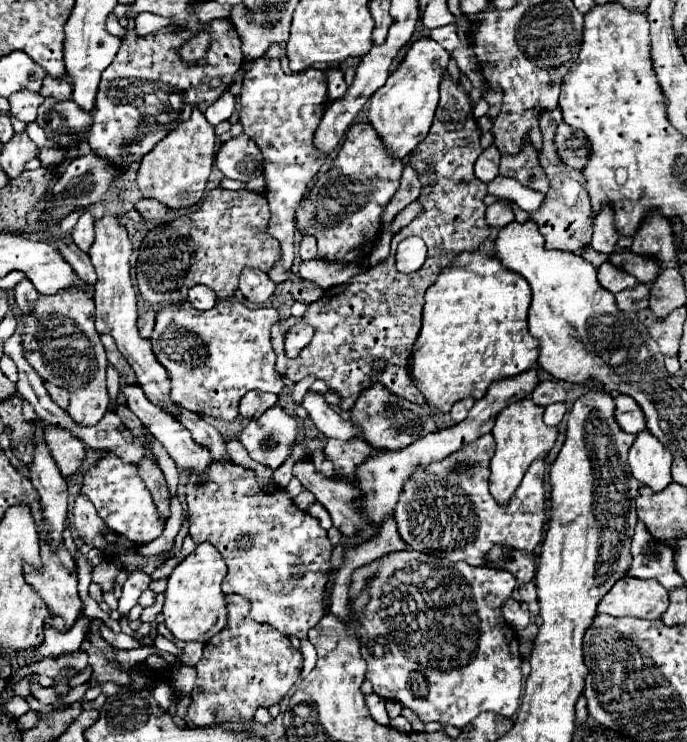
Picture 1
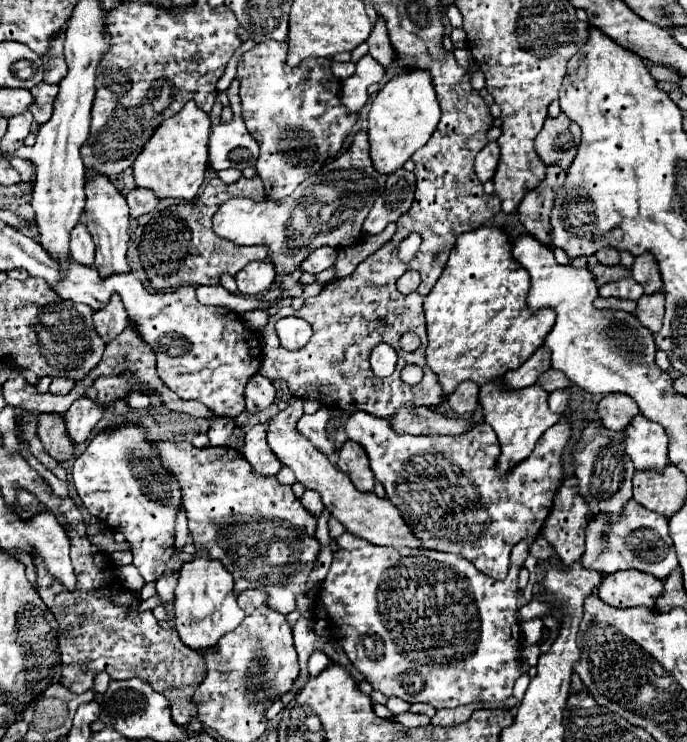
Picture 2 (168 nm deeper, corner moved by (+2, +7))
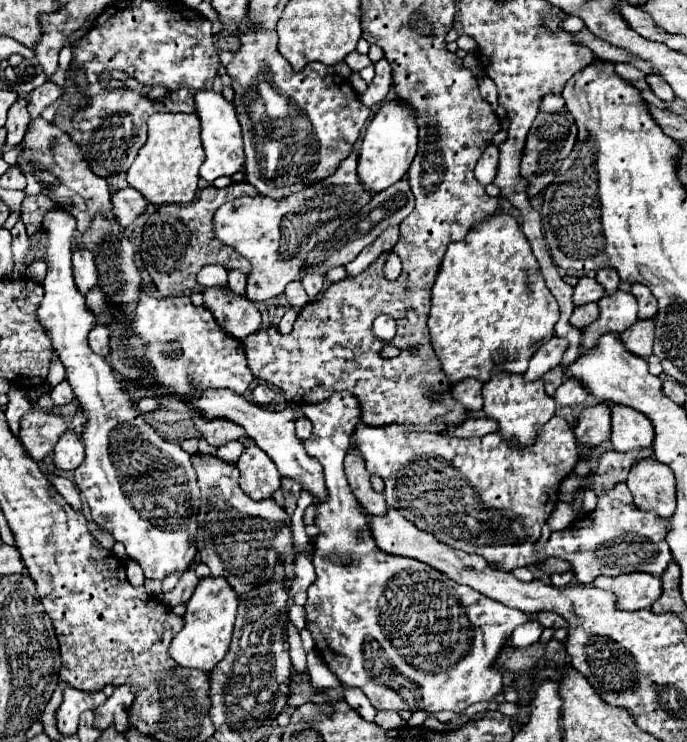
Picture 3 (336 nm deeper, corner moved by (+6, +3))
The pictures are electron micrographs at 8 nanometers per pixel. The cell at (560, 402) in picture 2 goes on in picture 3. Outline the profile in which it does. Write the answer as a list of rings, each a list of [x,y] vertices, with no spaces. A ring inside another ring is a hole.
[[[566,379],[554,393],[556,405],[578,405],[584,403],[586,397],[588,393],[584,393],[584,389],[580,389],[580,385],[576,385],[576,381],[572,379]]]

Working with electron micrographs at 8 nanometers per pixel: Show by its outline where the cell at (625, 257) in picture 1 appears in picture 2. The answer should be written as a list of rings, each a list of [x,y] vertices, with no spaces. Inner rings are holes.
[[[596,265],[596,267],[590,267],[590,273],[594,275],[596,279],[596,285],[604,285],[604,283],[612,283],[612,281],[620,281],[624,277],[630,275],[628,269],[624,269],[622,265],[614,265],[614,267],[606,267],[606,265]]]

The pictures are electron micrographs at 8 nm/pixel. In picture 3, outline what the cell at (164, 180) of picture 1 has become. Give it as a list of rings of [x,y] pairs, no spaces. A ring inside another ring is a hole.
[[[154,113],[148,119],[148,139],[128,169],[130,187],[144,193],[150,203],[190,203],[198,189],[198,169],[204,163],[200,119],[194,113]]]

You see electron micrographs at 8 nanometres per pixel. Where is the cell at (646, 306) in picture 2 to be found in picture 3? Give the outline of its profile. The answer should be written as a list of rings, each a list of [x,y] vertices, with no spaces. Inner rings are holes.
[[[638,319],[632,327],[628,327],[620,339],[624,339],[624,345],[640,355],[650,357],[652,355],[652,341],[654,341],[654,321],[652,319]]]

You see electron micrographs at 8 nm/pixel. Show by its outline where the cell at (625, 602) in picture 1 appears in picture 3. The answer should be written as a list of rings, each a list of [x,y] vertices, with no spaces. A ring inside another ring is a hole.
[[[622,573],[616,577],[596,577],[594,585],[616,595],[616,609],[636,611],[650,609],[652,603],[660,597],[662,585],[658,577],[648,573]]]

